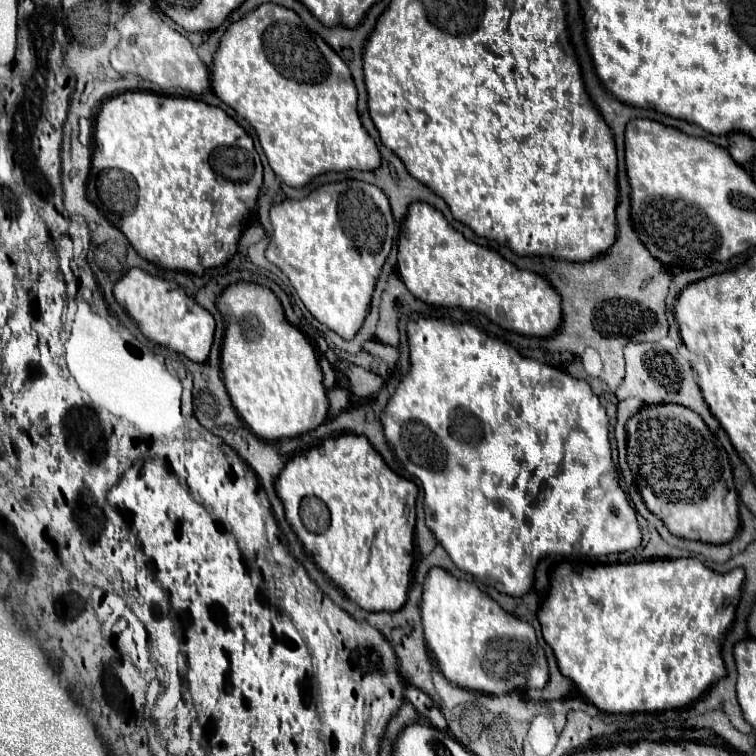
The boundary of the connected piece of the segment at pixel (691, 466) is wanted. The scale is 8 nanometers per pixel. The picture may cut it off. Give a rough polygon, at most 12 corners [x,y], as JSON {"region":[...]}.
{"region":[[683,405],[629,423],[643,501],[685,539],[739,531],[727,451]]}

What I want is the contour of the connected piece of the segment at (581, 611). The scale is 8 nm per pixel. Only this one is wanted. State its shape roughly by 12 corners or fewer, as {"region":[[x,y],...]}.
{"region":[[695,557],[551,575],[559,669],[607,713],[727,675],[743,567]]}

